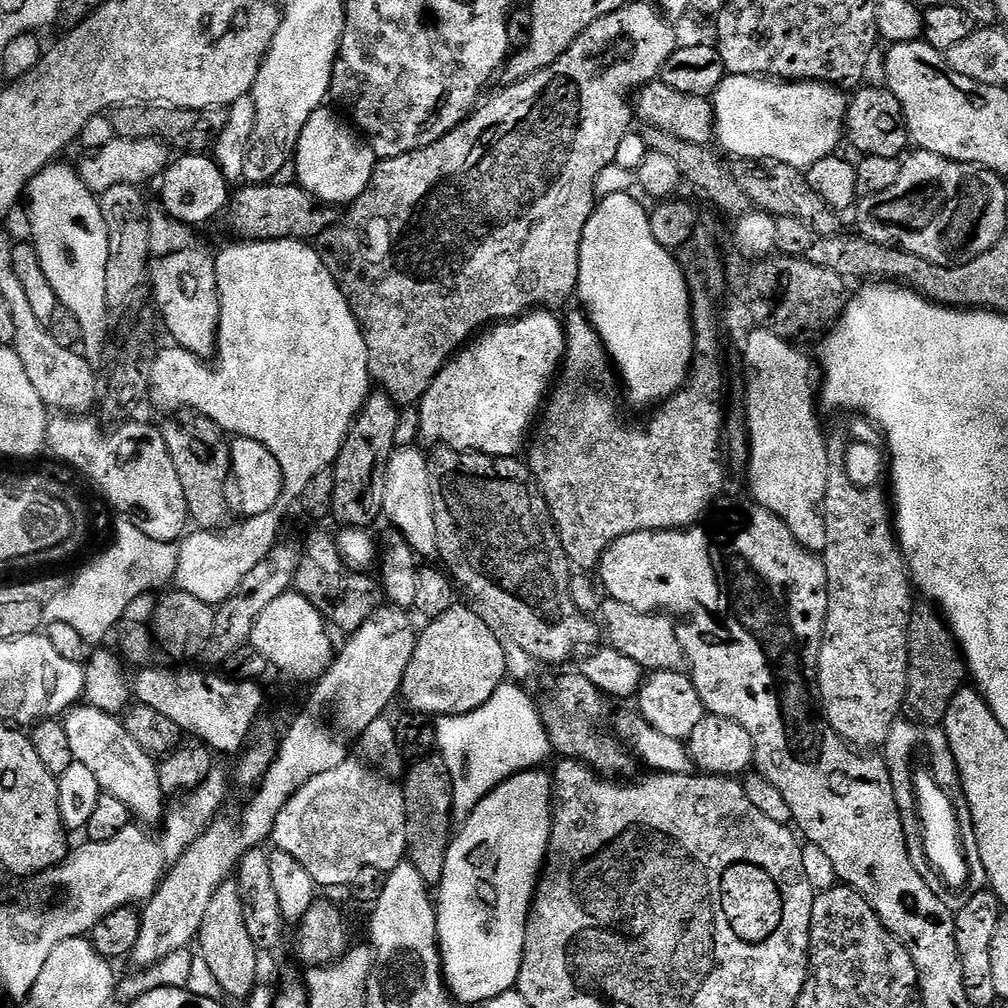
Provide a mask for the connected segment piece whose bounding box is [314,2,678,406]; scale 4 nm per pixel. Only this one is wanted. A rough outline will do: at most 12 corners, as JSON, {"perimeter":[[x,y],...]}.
{"perimeter":[[598,18],[379,161],[316,251],[419,405],[481,330],[577,295],[628,95],[676,53]]}

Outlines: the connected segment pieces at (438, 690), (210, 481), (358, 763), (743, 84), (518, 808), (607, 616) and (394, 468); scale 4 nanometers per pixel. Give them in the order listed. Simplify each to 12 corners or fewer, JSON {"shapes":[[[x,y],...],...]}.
{"shapes":[[[464,602],[429,619],[400,684],[413,713],[478,710],[505,641]],[[189,411],[159,425],[188,515],[229,523],[229,437]],[[395,723],[306,782],[275,847],[321,889],[408,854]],[[725,75],[717,145],[807,170],[844,138],[820,81]],[[554,780],[502,782],[435,897],[452,999],[516,987]],[[603,601],[607,643],[649,673],[686,657],[667,615]],[[393,452],[384,516],[417,557],[440,551],[429,457]]]}

